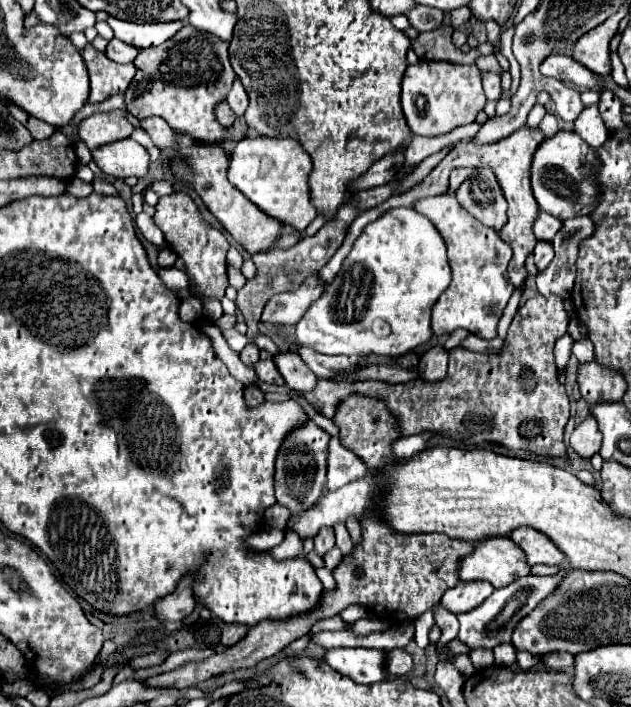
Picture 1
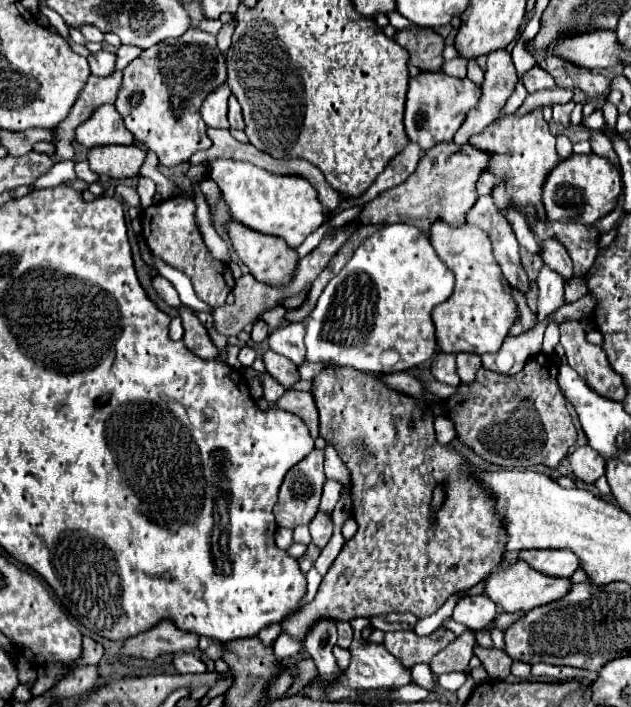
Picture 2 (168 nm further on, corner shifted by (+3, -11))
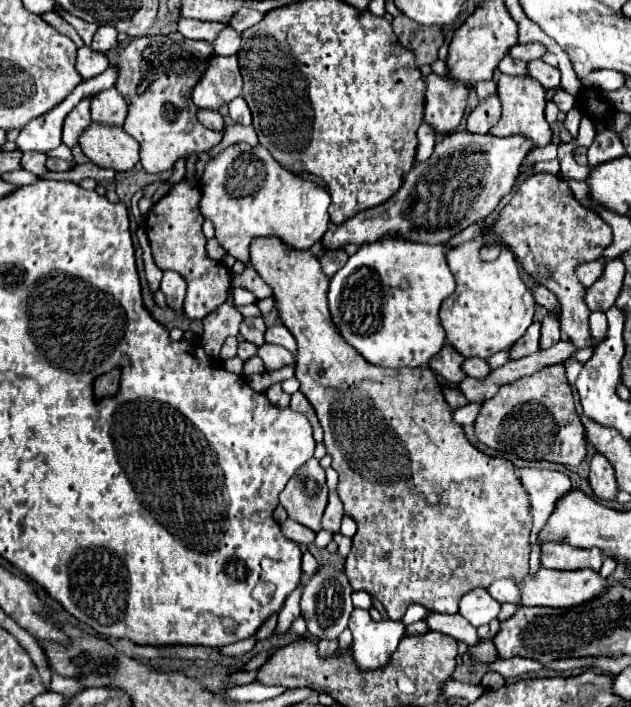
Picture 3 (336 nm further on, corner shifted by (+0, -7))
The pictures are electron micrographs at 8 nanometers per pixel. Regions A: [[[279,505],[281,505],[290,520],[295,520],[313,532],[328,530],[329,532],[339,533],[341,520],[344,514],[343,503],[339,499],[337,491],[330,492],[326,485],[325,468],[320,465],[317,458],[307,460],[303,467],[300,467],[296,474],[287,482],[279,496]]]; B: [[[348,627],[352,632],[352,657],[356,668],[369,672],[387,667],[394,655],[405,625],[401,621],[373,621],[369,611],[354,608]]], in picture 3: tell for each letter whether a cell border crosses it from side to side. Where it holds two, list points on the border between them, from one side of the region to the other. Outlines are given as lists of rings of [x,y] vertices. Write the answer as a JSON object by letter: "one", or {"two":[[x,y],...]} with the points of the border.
{"A":{"two":[[330,492],[327,495],[327,503],[320,520],[322,528]]},"B":"one"}

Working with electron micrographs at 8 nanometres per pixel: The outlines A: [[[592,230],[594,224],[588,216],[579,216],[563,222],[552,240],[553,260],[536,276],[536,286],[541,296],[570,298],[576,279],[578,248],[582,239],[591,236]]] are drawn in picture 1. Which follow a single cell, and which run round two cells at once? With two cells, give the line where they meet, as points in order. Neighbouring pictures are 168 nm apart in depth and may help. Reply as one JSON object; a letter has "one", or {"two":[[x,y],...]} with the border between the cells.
{"A":"one"}

